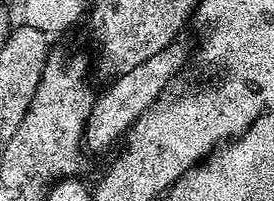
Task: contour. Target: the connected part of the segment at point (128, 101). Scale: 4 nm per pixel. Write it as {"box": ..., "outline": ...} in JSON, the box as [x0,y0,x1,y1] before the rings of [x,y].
{"box":[84,40,189,154],"outline":[[[178,40],[167,44],[163,52],[155,52],[155,56],[139,64],[139,68],[133,68],[126,74],[118,75],[115,81],[105,92],[105,95],[96,99],[93,107],[93,115],[89,118],[89,124],[85,131],[84,145],[89,146],[95,153],[101,154],[109,150],[113,145],[120,143],[128,135],[129,129],[139,120],[143,112],[147,112],[166,93],[169,81],[180,72],[189,58],[189,50]]]}

